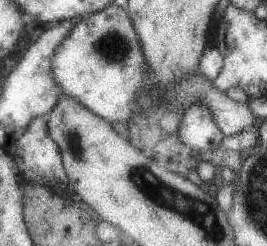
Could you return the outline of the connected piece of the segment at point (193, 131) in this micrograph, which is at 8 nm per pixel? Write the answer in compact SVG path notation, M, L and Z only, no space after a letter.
M193 104L184 111L178 139L191 150L213 151L225 137L214 121L213 114L203 104Z

